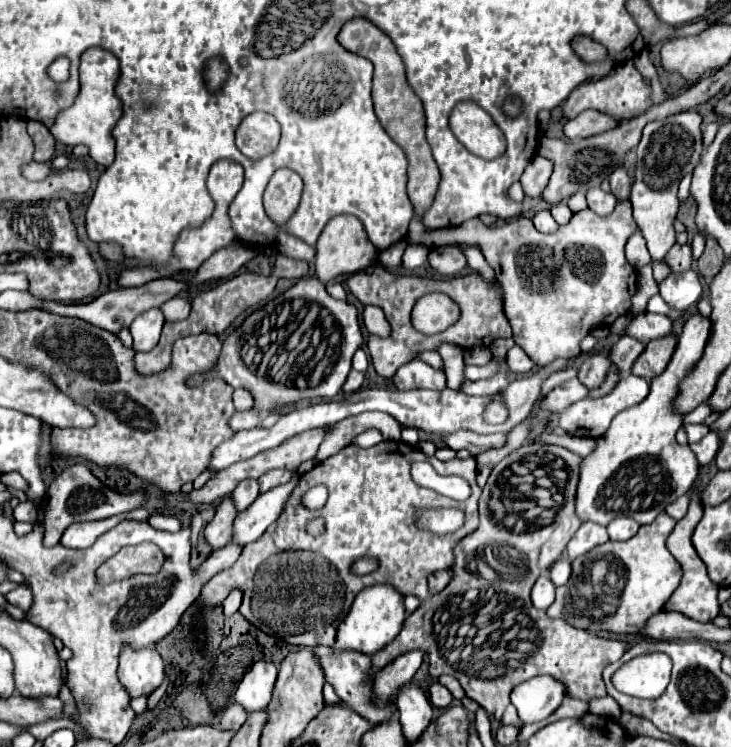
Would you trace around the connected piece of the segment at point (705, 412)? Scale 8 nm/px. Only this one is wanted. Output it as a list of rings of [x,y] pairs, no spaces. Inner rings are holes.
[[[702,403],[702,405],[698,405],[694,411],[690,411],[690,413],[686,413],[686,415],[682,417],[682,425],[688,425],[688,423],[702,423],[708,415],[710,415],[710,407],[708,407],[706,403]]]

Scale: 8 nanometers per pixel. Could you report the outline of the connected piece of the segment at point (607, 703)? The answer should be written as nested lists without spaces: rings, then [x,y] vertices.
[[[606,697],[606,699],[594,699],[594,703],[590,703],[590,713],[618,721],[622,715],[622,709],[612,697]]]

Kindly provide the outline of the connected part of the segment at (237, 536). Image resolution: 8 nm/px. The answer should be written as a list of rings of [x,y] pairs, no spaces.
[[[292,479],[286,483],[286,487],[274,487],[274,491],[268,491],[266,495],[260,495],[246,511],[238,513],[234,519],[234,533],[232,543],[236,545],[248,545],[256,541],[270,523],[274,523],[290,495],[290,491],[298,485],[298,479]]]

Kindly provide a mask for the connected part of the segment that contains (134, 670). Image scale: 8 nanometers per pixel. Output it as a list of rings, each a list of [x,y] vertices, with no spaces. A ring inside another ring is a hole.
[[[124,649],[118,677],[122,687],[128,691],[132,699],[148,697],[164,681],[162,657],[156,653],[156,649],[142,649],[142,651]]]

